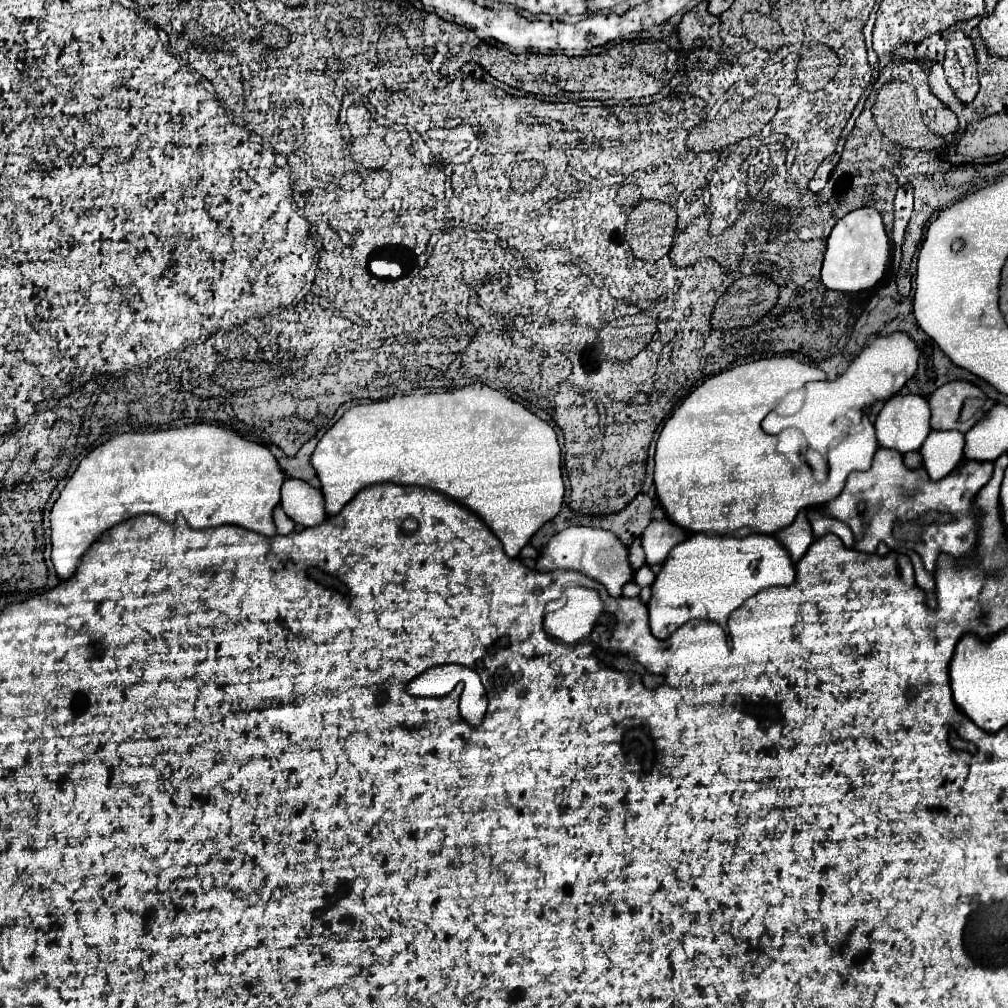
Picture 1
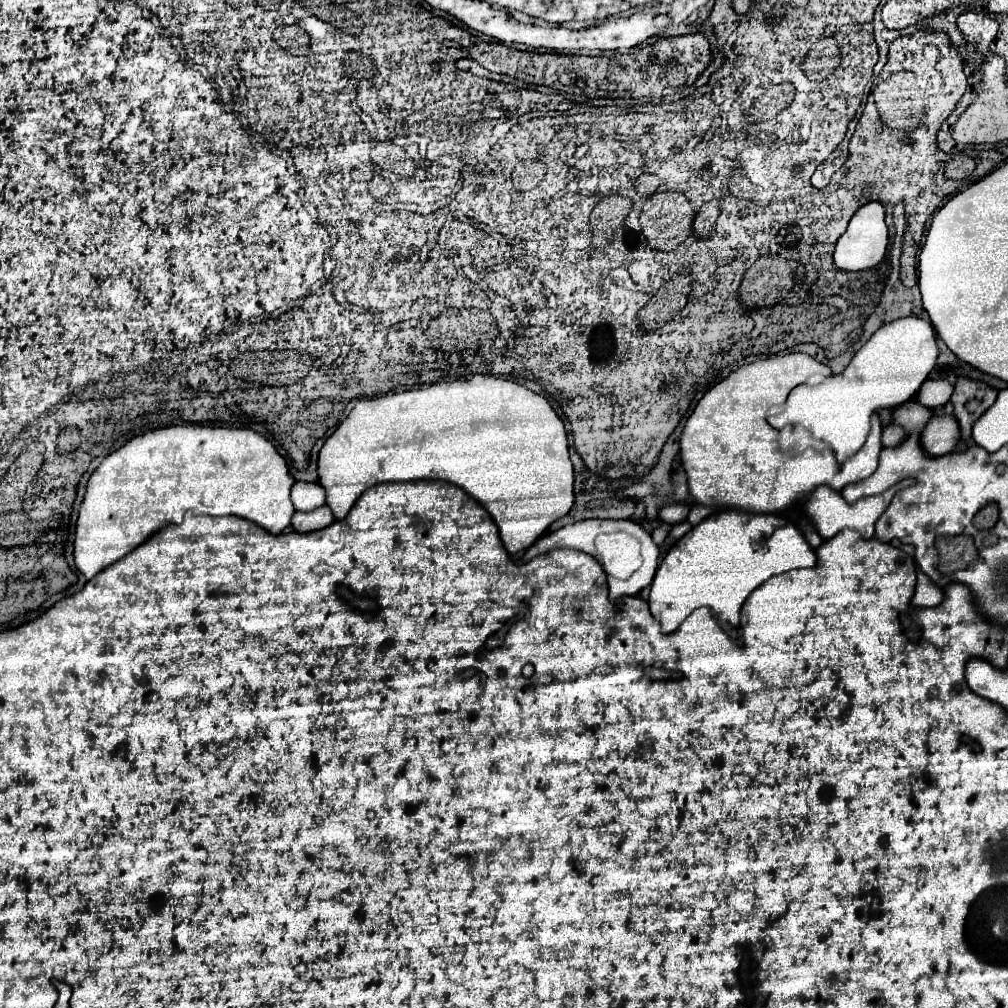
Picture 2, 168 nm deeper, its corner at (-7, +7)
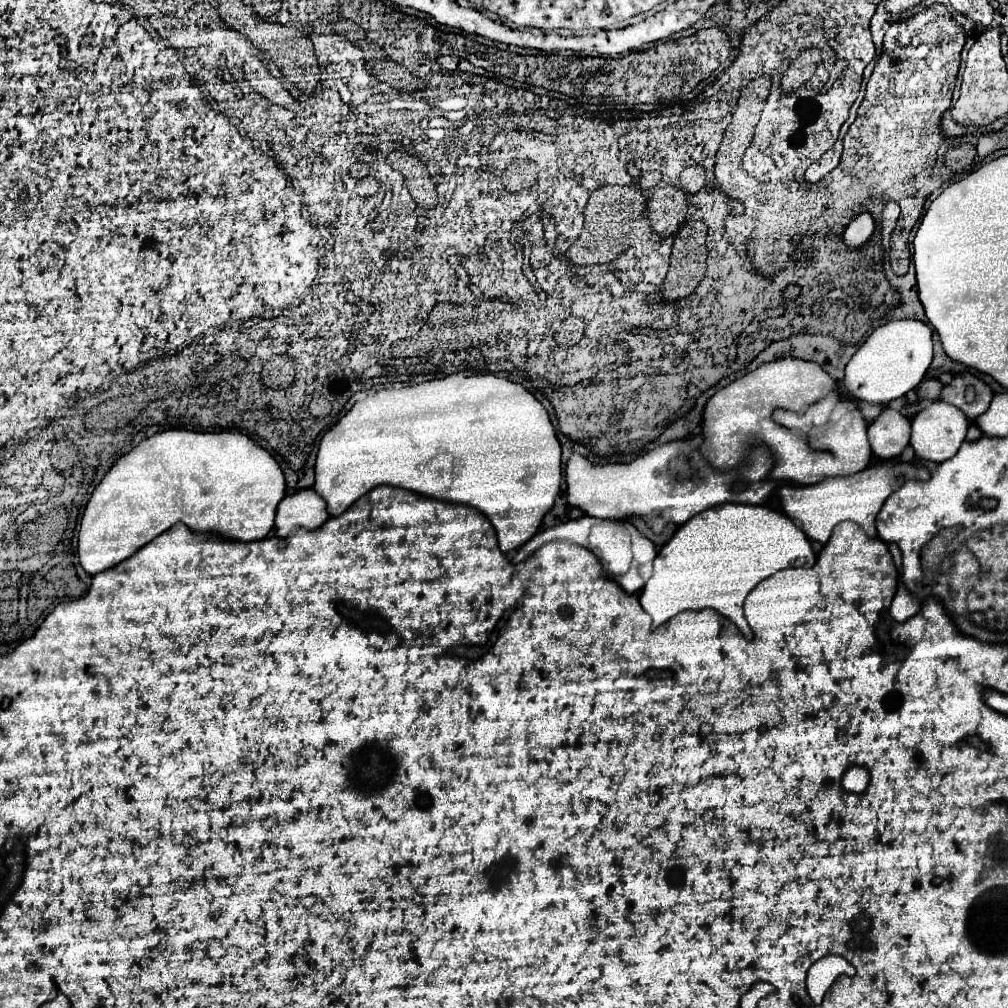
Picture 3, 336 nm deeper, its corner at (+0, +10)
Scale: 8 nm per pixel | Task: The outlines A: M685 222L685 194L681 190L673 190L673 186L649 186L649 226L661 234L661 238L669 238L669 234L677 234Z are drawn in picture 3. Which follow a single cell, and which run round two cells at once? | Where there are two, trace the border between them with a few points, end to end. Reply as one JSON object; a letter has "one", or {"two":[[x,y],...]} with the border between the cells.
{"A":"one"}

